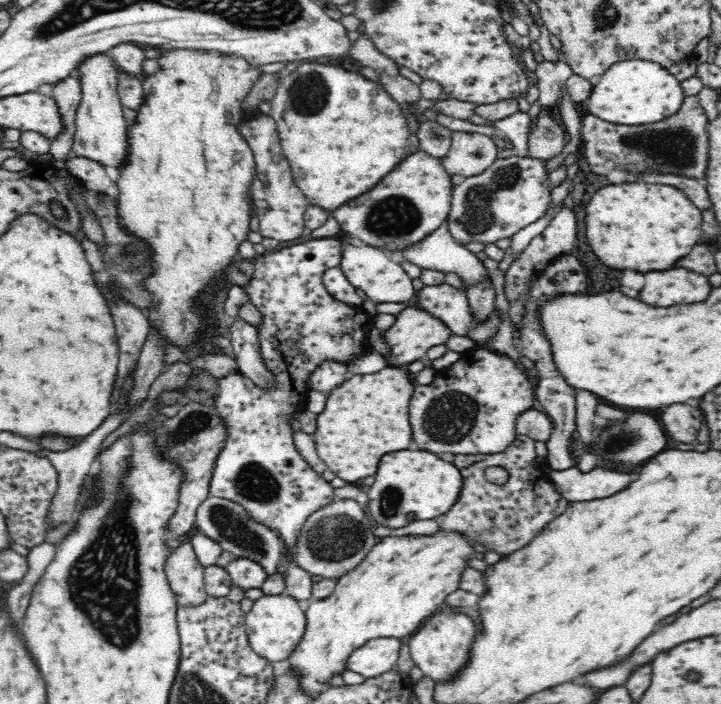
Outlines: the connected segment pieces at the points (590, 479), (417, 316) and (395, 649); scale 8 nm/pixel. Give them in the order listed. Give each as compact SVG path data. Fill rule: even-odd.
M546 464L545 474L557 492L568 502L589 502L613 496L638 478L636 472L622 474L602 465L596 466L590 472L582 472L577 466L566 470L552 470Z
M406 307L397 314L394 324L388 330L382 331L382 336L390 351L388 358L391 366L406 367L415 360L420 360L432 346L446 344L452 335L451 330L435 316L420 308Z
M398 638L369 640L364 646L350 653L345 668L366 678L380 676L396 666L402 646Z

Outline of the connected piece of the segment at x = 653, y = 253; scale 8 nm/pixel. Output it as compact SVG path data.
M620 184L604 186L590 198L586 206L586 238L592 246L592 252L614 270L634 270L634 272L652 272L652 270L670 270L680 258L690 254L702 236L700 230L702 214L700 210L672 186L660 184Z

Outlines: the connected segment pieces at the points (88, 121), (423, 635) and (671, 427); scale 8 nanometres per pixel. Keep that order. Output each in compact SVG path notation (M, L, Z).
M102 53L86 57L74 74L81 83L81 101L76 110L76 132L73 151L78 157L86 157L104 166L114 166L119 170L127 161L130 145L127 130L129 123L121 110L122 104L117 93L117 77L120 72L110 54Z
M441 609L410 638L407 645L413 661L423 674L441 683L451 679L465 665L476 633L476 624L468 614Z
M696 403L672 404L662 410L660 420L667 434L674 440L691 444L696 442L700 430L702 412Z

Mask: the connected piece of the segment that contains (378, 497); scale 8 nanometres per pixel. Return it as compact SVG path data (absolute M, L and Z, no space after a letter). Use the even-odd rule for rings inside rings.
M414 448L414 452L412 450L394 452L390 456L384 456L384 460L380 460L380 466L378 466L378 472L376 472L376 482L368 490L370 502L368 502L366 511L374 524L394 530L418 520L436 519L456 504L456 500L462 492L462 483L462 475L458 468L451 462L440 459L433 452L418 448Z

